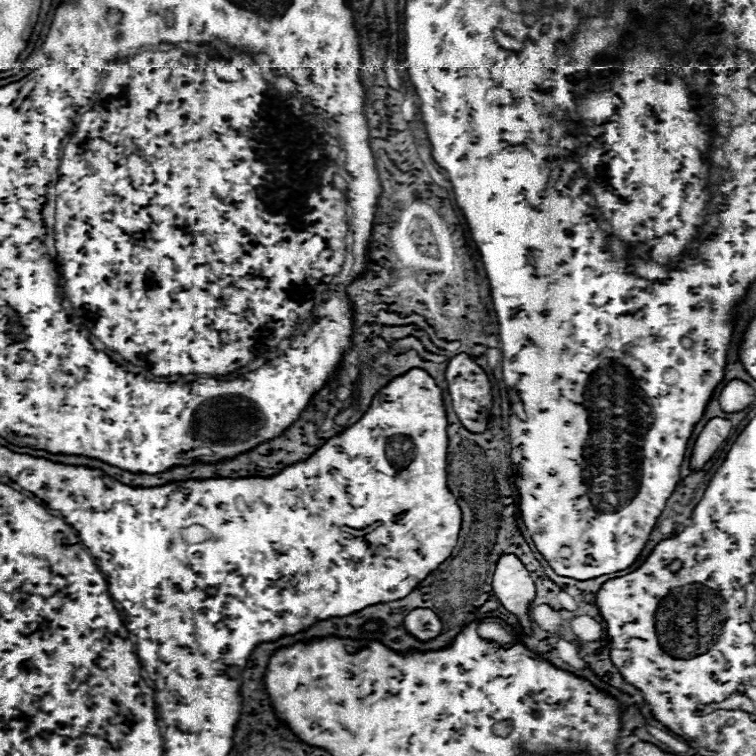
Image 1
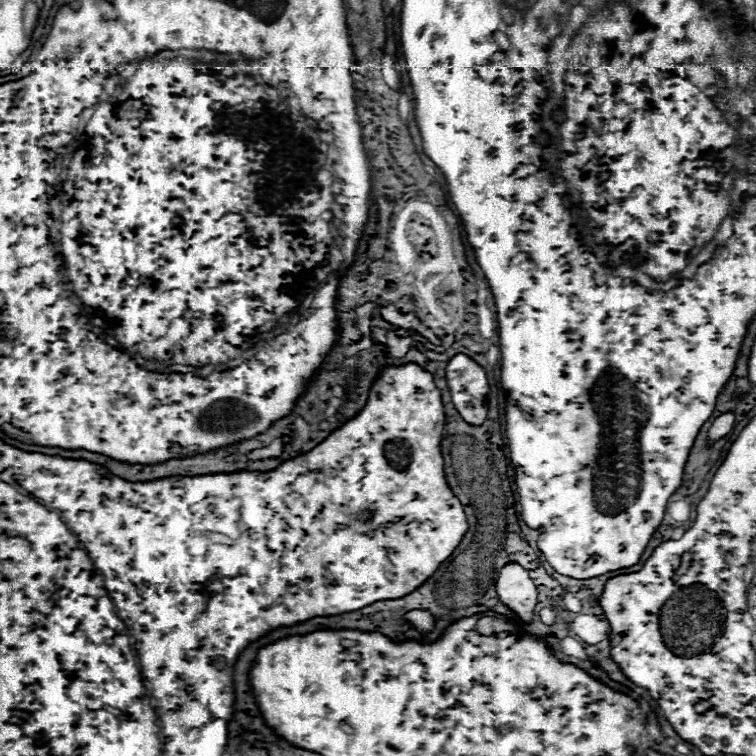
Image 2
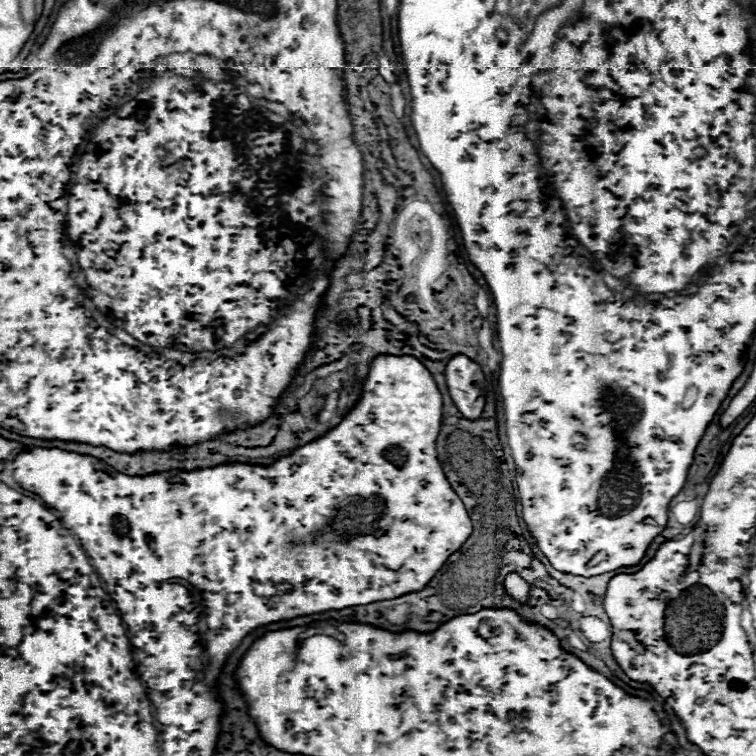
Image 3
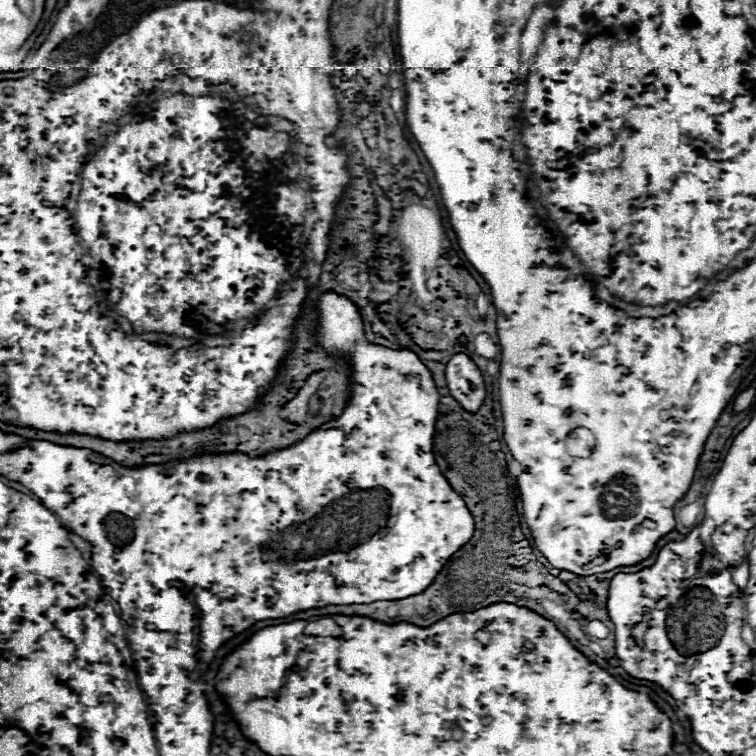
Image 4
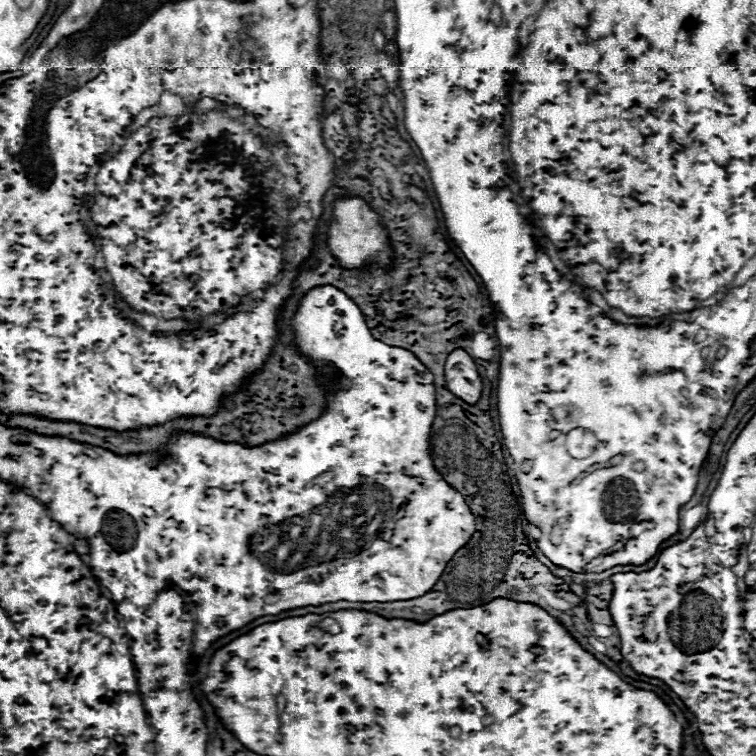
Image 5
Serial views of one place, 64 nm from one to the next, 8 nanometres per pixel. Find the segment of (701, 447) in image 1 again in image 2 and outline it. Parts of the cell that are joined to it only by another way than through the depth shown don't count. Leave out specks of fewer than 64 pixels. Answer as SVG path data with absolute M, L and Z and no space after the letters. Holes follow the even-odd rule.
M732 412L718 416L716 420L712 422L710 430L708 430L708 440L710 440L710 442L714 442L714 440L718 440L718 438L726 436L726 434L733 429L735 422L736 416L734 416L734 413Z

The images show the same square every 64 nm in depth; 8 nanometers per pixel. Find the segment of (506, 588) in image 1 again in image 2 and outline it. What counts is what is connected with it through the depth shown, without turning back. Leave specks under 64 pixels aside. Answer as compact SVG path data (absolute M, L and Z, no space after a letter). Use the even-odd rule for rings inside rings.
M510 562L502 568L496 580L498 598L508 604L524 622L532 622L532 612L536 604L536 586L532 584L528 572L520 566Z

